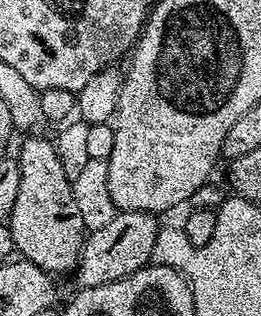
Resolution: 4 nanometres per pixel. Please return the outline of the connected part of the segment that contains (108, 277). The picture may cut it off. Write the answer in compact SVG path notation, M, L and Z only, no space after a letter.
M120 211L113 219L108 219L96 232L89 234L80 251L80 265L74 272L75 286L97 287L122 277L130 277L138 269L153 262L154 241L158 241L161 220L150 211Z

